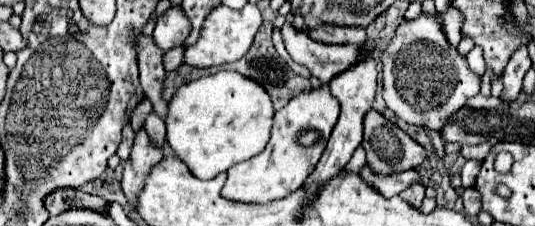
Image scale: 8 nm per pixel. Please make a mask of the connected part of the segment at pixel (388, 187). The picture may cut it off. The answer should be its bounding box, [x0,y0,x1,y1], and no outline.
[360,165,422,197]

